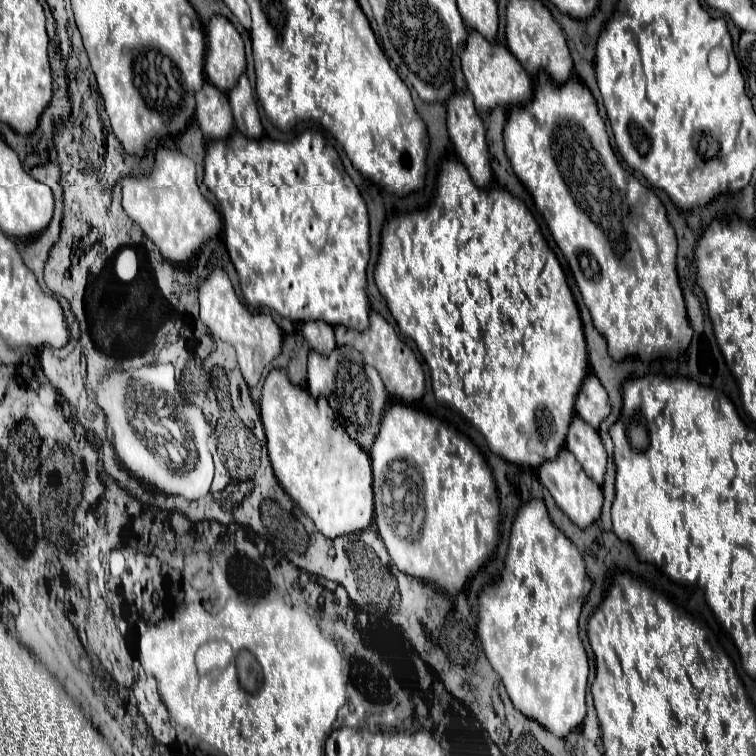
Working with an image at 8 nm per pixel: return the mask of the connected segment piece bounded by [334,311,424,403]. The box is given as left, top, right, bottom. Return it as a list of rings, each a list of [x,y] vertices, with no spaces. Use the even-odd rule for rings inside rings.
[[[376,311],[370,313],[370,327],[364,331],[364,333],[358,333],[358,331],[352,331],[344,325],[338,325],[334,327],[336,331],[336,343],[338,345],[352,345],[356,347],[358,351],[362,351],[362,355],[366,357],[366,361],[370,361],[370,365],[380,373],[384,385],[386,385],[386,391],[390,393],[392,399],[398,399],[398,401],[406,401],[406,403],[416,403],[422,399],[422,393],[424,393],[424,371],[422,371],[422,365],[418,363],[414,351],[398,337],[398,333],[394,331],[394,327]]]

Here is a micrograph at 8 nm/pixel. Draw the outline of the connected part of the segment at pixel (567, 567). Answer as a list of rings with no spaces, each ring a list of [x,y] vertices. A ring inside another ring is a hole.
[[[532,499],[516,513],[512,523],[510,549],[502,579],[494,585],[486,585],[478,595],[478,637],[486,659],[500,675],[514,707],[526,717],[538,721],[556,737],[566,737],[570,731],[580,727],[586,717],[586,685],[590,669],[586,651],[578,637],[578,617],[588,595],[584,583],[586,567],[582,555],[572,541],[552,525],[544,501]]]

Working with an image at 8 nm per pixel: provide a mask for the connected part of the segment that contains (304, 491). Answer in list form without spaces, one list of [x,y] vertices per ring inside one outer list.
[[[272,369],[266,377],[262,397],[262,423],[268,441],[268,455],[272,461],[274,475],[286,493],[302,507],[302,511],[314,521],[316,529],[336,539],[340,535],[358,533],[372,523],[374,517],[374,491],[372,491],[372,461],[366,451],[362,451],[356,441],[338,425],[338,419],[328,405],[326,397],[314,399],[304,387],[298,387],[290,381],[288,373],[282,369]]]

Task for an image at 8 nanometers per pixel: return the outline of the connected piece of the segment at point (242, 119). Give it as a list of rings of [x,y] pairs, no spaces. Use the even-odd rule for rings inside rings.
[[[246,75],[240,77],[234,89],[228,91],[228,99],[234,113],[234,123],[240,133],[246,133],[246,137],[260,139],[262,137],[262,123],[258,115],[258,107],[254,101],[254,93],[250,87],[250,81]]]

